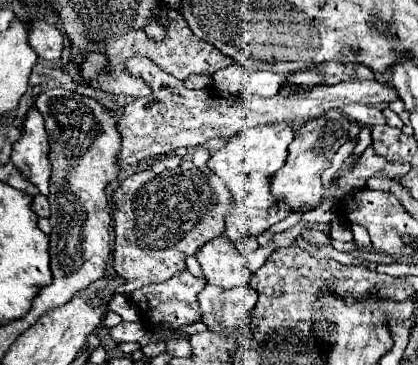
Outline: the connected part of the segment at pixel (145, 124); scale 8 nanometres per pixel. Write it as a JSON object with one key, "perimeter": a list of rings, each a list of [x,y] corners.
{"perimeter":[[[126,58],[124,70],[136,78],[142,78],[150,88],[150,96],[136,98],[134,102],[122,108],[122,116],[118,118],[120,132],[120,150],[116,154],[118,164],[138,164],[140,160],[154,158],[160,154],[168,154],[176,148],[194,148],[210,138],[232,138],[236,132],[244,132],[248,128],[276,122],[276,120],[292,120],[292,124],[300,126],[306,120],[322,116],[330,108],[338,108],[340,104],[390,104],[398,100],[394,88],[380,80],[354,80],[340,82],[334,86],[312,88],[312,92],[296,92],[292,96],[276,94],[272,98],[262,98],[254,94],[228,94],[216,88],[208,90],[188,90],[182,80],[168,76],[148,58]]]}

